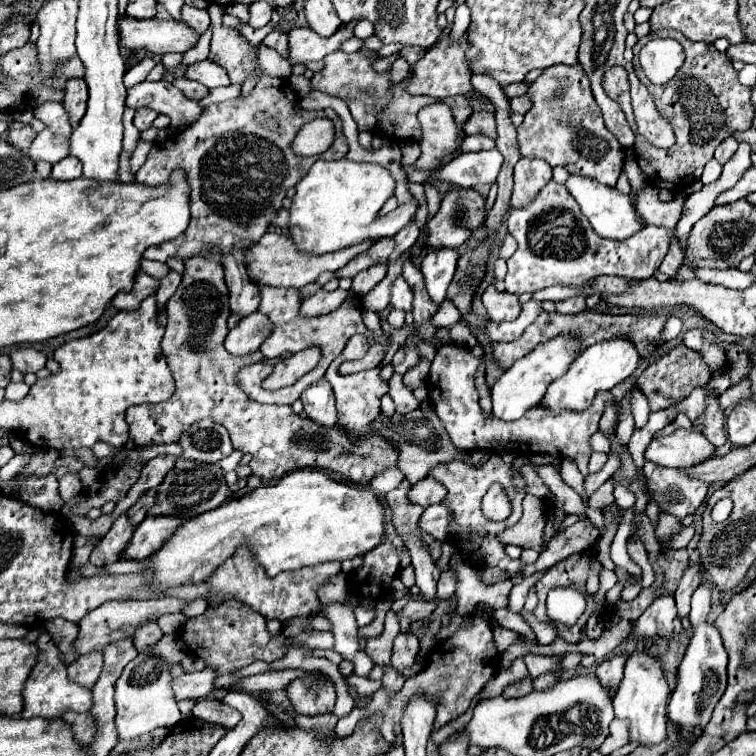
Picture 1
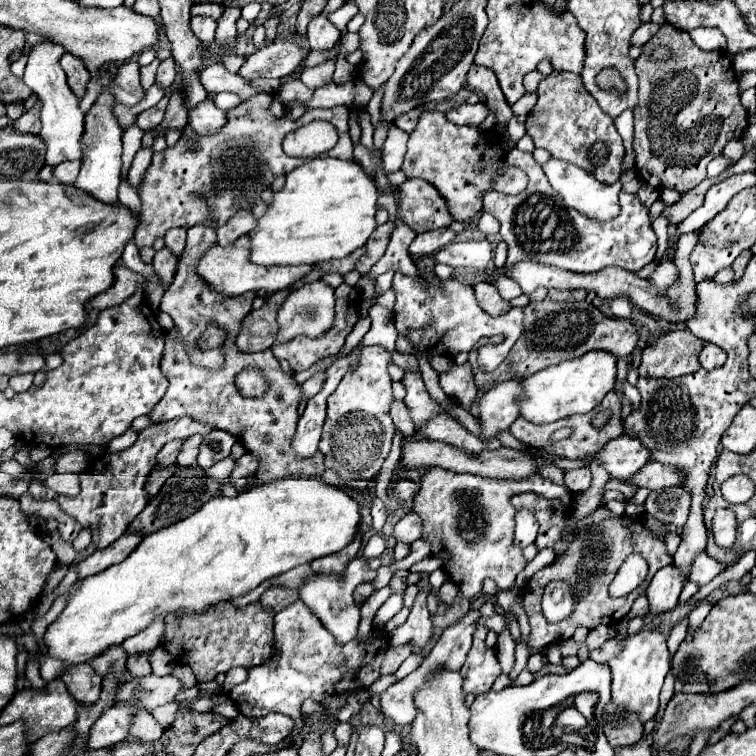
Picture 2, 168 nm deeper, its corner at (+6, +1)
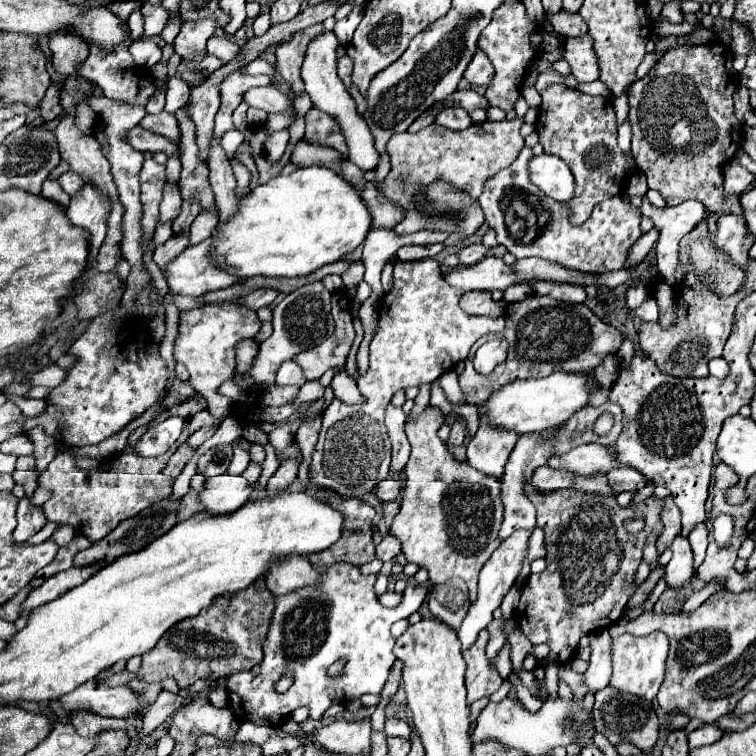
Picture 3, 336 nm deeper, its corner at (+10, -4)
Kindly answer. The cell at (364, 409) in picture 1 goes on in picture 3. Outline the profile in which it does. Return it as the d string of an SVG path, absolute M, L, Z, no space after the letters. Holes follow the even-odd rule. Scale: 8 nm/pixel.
M436 259L424 261L396 261L394 263L394 287L390 293L382 295L378 305L378 331L370 343L370 367L358 379L358 389L366 397L364 405L346 405L340 399L334 399L330 407L322 415L322 431L320 439L314 447L310 461L310 483L322 489L336 491L342 497L362 497L370 493L378 481L388 477L390 465L390 439L384 425L384 409L390 403L392 395L398 389L406 389L410 385L422 385L436 381L442 373L452 369L454 364L466 360L470 347L482 335L502 333L504 317L472 317L466 315L458 307L458 299L462 293L458 289L448 287L442 273L438 271Z

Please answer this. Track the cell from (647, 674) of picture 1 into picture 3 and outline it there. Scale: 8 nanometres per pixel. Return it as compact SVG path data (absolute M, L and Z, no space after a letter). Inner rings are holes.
M662 631L650 633L646 637L636 637L636 635L620 635L614 639L614 671L612 671L612 681L610 685L618 691L632 693L636 697L646 697L646 699L656 699L656 693L660 689L662 677L664 677L664 663L668 657L668 637Z

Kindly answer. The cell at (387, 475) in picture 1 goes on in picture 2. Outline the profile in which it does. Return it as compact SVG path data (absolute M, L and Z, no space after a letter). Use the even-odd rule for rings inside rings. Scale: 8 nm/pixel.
M378 496L372 498L372 518L374 518L374 528L382 530L384 522L386 522L386 508L384 508L384 502Z

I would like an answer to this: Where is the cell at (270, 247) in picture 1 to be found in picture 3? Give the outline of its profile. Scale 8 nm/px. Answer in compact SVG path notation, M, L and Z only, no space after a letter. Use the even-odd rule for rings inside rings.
M210 241L186 247L178 257L174 257L164 269L168 289L174 295L192 295L200 297L208 291L218 291L228 285L234 285L238 279L222 269L216 269L210 261Z

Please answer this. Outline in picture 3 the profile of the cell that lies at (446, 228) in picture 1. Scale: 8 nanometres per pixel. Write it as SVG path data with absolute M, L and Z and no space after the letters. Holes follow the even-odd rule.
M436 243L436 245L406 245L406 247L398 249L396 257L400 261L420 261L420 259L436 257L442 249L444 249L442 243Z

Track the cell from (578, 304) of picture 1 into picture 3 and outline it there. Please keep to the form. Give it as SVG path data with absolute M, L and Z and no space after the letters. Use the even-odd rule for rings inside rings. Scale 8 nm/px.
M536 279L536 281L530 281L530 287L532 287L538 295L548 295L548 297L552 297L552 299L566 301L566 303L584 303L584 299L586 299L586 291L584 291L582 285Z

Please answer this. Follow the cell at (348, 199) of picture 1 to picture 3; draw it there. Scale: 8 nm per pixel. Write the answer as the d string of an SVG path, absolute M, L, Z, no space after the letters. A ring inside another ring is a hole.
M302 167L302 169L296 169L294 173L290 173L290 175L286 175L286 177L280 175L280 177L270 179L270 181L264 183L264 185L254 187L244 199L240 199L240 203L238 203L238 213L236 213L232 219L220 221L220 223L216 225L214 235L212 235L214 241L212 241L212 253L210 253L210 255L212 255L216 267L220 267L220 269L224 269L224 271L228 271L228 273L232 273L232 275L236 275L236 277L240 277L240 279L244 279L244 277L250 279L250 277L256 277L256 275L264 275L264 277L298 277L298 275L308 275L308 273L316 271L320 265L334 263L334 261L338 261L340 257L344 257L346 253L354 251L354 249L366 239L368 231L370 231L370 213L368 213L366 205L360 201L360 193L358 193L350 183L346 183L340 175L336 175L336 173L330 171L330 169L324 169L324 167Z

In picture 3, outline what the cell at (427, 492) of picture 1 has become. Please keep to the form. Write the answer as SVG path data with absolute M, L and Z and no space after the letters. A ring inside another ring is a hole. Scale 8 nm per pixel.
M384 479L384 481L380 481L376 485L376 497L380 501L384 501L384 503L386 501L394 501L400 495L400 491L402 491L402 485L396 479Z

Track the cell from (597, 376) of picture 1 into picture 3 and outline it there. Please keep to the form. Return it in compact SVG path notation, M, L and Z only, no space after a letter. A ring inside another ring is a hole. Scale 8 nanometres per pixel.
M552 373L544 379L526 379L526 381L512 381L498 391L494 391L478 409L478 415L488 415L488 423L514 431L518 435L548 429L562 425L568 417L572 417L578 409L588 405L588 379L592 375L570 375L570 373Z

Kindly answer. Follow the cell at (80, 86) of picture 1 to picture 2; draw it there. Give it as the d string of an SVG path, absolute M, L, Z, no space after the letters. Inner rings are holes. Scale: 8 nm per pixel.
M66 52L60 60L60 66L66 72L70 90L76 94L76 98L82 98L86 94L86 84L90 82L90 72L86 70L84 62L80 58L72 56L70 52Z

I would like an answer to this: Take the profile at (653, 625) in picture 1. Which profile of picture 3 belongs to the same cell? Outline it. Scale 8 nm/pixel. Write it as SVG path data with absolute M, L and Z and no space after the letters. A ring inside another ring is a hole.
M678 535L670 549L672 549L672 559L666 567L666 583L670 587L682 587L690 583L694 573L694 557L692 557L692 547L688 543L688 537Z

